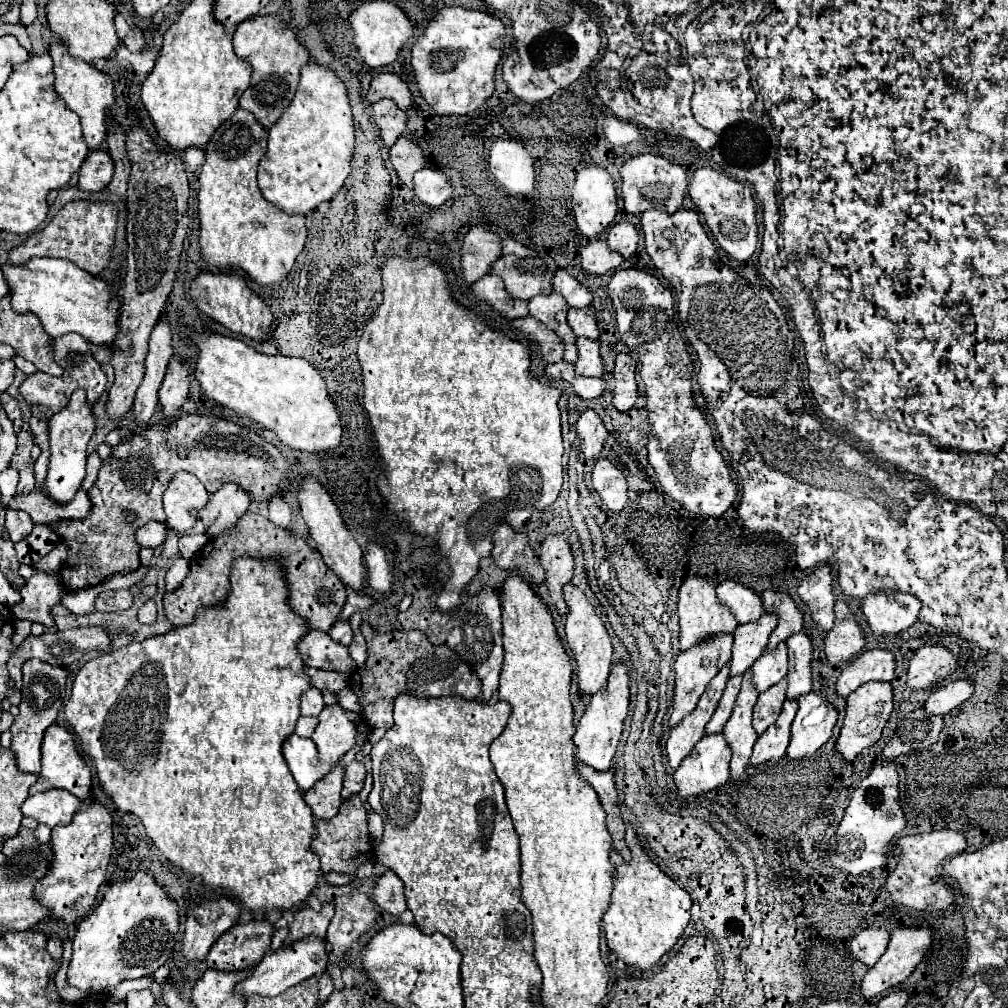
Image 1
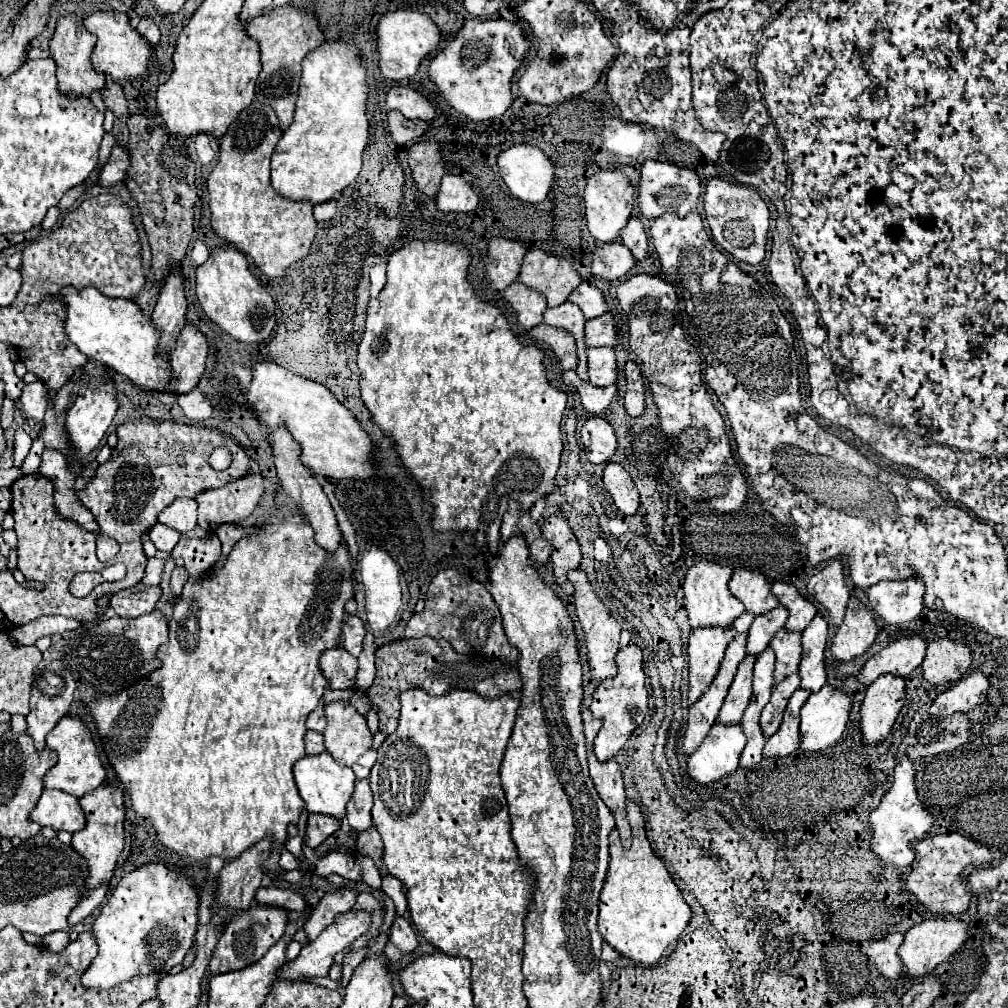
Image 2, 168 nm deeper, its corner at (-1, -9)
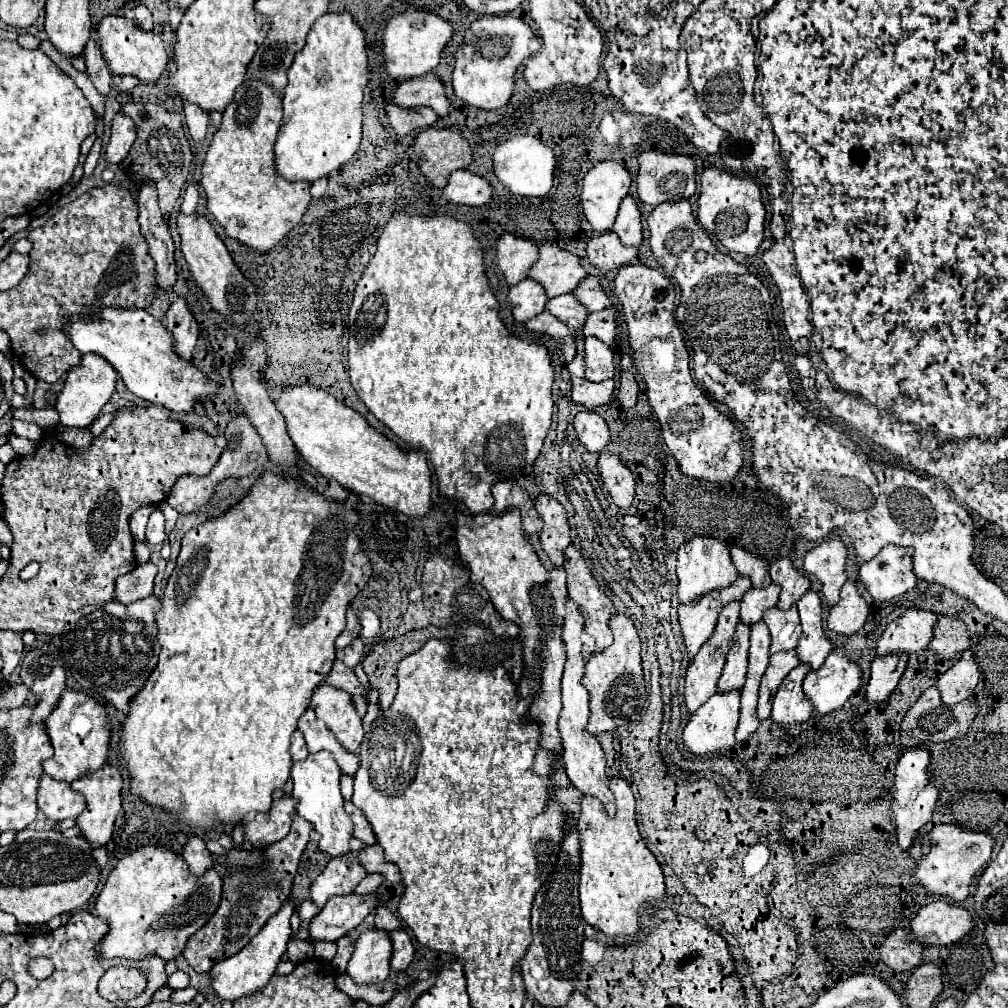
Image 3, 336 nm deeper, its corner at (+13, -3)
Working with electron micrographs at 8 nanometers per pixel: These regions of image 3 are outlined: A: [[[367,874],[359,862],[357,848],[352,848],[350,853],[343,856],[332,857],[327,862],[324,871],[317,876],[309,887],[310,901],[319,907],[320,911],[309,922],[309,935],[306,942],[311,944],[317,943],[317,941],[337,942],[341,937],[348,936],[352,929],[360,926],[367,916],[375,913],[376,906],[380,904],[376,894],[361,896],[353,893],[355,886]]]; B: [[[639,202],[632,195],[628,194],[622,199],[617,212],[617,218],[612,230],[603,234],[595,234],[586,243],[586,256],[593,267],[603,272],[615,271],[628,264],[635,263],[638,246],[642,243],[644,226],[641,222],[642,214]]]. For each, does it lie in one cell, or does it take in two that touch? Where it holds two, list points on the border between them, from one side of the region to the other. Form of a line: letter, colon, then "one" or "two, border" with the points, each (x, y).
A: two, border (352, 893), (331, 896), (320, 910)
B: two, border (612, 230), (622, 243), (637, 248)

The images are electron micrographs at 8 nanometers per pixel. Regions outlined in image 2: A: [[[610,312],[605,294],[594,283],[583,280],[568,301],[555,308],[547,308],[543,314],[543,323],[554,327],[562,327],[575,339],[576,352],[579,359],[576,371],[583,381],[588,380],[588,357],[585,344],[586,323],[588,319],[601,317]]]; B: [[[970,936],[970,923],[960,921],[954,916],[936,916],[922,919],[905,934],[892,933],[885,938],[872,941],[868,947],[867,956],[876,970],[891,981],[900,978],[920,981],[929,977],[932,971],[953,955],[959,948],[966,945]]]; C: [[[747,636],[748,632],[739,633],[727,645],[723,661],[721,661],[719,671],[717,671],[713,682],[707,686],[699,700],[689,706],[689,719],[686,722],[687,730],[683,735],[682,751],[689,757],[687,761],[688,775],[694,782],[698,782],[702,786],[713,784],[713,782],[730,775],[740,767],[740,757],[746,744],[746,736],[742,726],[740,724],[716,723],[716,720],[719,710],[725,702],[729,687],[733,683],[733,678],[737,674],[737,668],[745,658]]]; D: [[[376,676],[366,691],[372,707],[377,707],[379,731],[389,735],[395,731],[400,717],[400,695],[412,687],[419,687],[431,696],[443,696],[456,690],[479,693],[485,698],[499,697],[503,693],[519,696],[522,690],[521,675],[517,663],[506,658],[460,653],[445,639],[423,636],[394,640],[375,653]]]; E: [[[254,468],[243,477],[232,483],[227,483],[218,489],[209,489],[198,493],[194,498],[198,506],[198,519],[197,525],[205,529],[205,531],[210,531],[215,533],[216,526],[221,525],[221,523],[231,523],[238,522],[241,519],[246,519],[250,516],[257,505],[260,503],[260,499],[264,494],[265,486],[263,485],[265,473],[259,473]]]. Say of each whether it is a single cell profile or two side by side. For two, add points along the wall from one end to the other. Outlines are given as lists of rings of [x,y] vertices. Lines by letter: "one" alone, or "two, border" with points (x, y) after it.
A: two, border (568, 299), (582, 310), (583, 315), (587, 319)
B: two, border (904, 934), (897, 951), (905, 968), (902, 977)
C: two, border (716, 723), (708, 730), (703, 740), (690, 755)
D: one
E: one

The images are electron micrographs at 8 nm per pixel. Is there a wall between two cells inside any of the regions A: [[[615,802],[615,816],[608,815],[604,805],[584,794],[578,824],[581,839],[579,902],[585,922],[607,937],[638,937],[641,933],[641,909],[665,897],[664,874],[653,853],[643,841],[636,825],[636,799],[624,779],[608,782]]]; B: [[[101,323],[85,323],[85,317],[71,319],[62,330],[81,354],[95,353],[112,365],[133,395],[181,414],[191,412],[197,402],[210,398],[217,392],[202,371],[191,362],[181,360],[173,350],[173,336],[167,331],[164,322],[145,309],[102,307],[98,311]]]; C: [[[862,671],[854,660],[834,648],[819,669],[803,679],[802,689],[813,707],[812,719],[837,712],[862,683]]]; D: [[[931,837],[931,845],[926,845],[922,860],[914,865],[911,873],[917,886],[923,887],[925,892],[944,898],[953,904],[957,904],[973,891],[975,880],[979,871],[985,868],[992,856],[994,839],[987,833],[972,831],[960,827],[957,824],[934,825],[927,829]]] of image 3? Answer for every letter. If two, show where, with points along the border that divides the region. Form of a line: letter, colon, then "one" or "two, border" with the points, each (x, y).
A: one
B: one
C: one
D: one

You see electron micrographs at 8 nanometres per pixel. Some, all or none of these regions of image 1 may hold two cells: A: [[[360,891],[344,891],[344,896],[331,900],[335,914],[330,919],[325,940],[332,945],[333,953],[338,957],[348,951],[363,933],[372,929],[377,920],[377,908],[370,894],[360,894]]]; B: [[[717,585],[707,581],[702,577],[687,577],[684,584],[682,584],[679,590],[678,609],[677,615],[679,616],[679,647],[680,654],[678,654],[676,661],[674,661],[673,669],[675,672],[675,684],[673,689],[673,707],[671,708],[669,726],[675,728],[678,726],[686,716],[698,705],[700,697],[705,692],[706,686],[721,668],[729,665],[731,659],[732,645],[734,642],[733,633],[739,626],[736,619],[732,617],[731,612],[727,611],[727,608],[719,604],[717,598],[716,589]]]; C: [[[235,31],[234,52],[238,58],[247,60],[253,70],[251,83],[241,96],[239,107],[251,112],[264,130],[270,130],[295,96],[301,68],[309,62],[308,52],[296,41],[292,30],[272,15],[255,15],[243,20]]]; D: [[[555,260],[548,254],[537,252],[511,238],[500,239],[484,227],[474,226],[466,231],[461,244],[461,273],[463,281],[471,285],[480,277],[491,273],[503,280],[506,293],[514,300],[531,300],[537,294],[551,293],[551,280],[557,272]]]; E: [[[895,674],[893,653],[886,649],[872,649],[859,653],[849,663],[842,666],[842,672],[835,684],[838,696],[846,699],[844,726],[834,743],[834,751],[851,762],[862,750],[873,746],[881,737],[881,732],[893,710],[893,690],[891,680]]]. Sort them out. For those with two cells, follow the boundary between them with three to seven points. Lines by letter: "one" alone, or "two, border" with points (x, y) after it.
A: one
B: two, border (732, 633), (726, 632), (714, 635), (703, 644), (680, 652)
C: one
D: two, border (501, 239), (500, 254), (490, 265), (489, 272)
E: two, border (890, 682), (874, 681), (863, 683), (850, 693), (846, 699)

